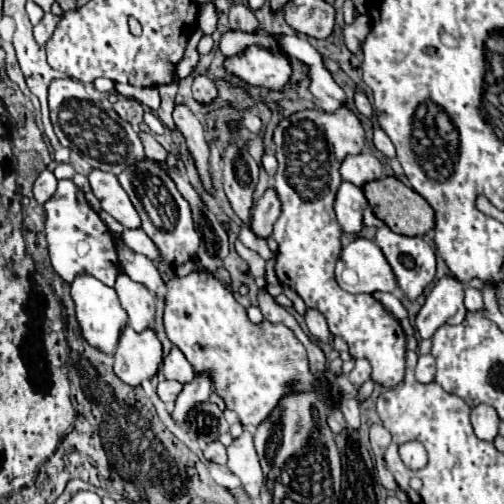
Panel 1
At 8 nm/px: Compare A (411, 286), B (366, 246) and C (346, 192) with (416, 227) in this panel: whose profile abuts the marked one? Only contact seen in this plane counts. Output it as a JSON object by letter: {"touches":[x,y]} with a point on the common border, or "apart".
{"A":{"touches":[401,233]},"B":"apart","C":{"touches":[365,197]}}

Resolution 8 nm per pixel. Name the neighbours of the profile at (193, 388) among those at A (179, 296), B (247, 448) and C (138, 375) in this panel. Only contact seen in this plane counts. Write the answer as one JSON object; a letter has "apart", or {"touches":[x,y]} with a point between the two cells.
{"A":{"touches":[209,374]},"B":"apart","C":"apart"}

